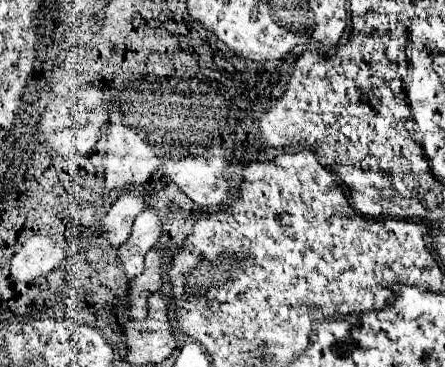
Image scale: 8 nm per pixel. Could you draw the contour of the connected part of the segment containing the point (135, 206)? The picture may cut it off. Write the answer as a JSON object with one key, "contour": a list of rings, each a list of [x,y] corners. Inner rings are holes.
{"contour":[[[124,191],[118,197],[118,201],[110,207],[108,215],[102,221],[102,227],[108,235],[110,245],[118,247],[118,245],[124,245],[126,239],[130,239],[132,223],[144,209],[146,209],[146,201],[140,193]]]}

